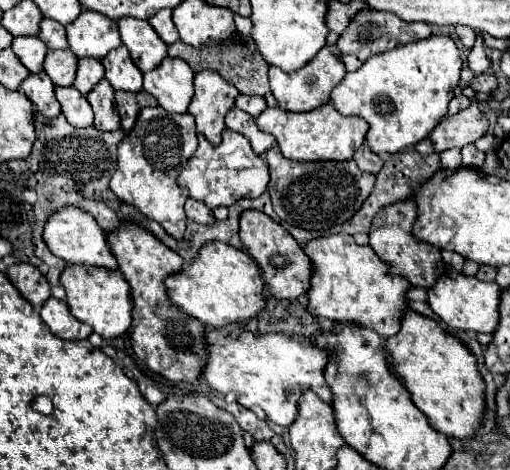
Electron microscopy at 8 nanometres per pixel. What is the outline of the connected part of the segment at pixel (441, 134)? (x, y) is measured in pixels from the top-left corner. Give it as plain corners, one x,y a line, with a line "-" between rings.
465,88
462,93
471,99
469,108
443,118
429,134
429,140
437,154
455,146
463,148
481,138
489,128
489,122
485,114
479,110
478,102
475,100
476,92
472,88

